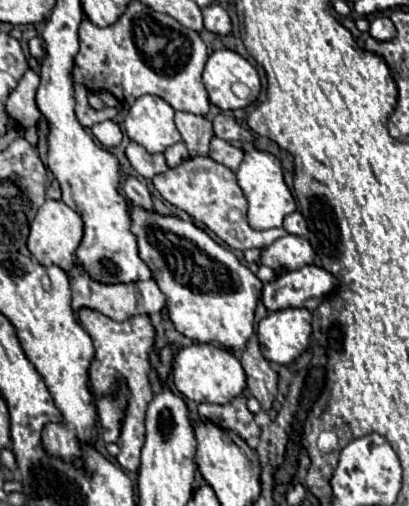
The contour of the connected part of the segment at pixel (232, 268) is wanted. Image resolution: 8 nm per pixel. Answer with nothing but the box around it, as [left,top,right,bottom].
[128,203,262,349]

